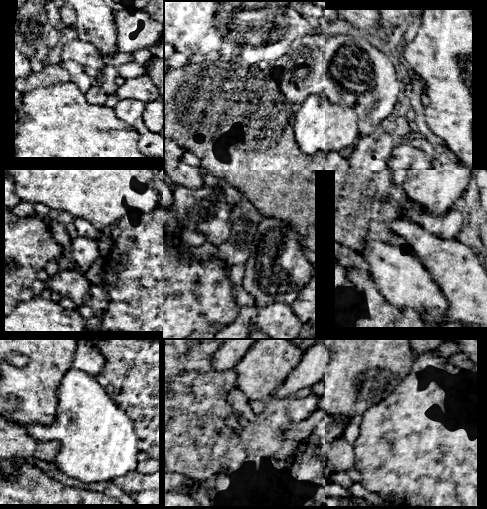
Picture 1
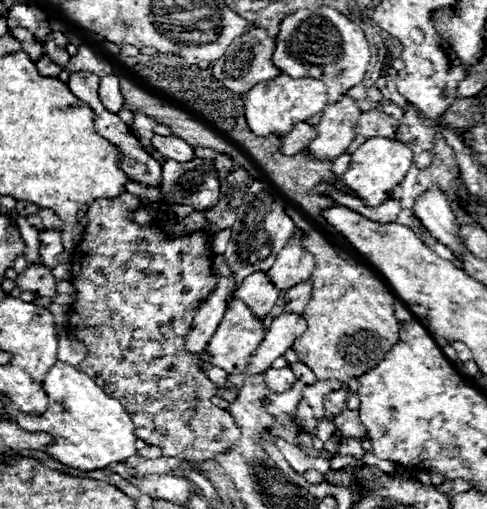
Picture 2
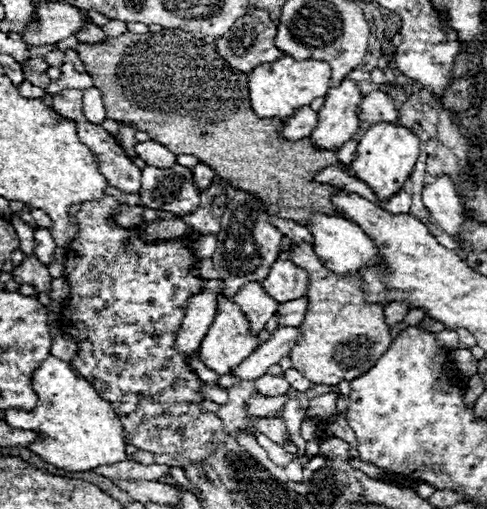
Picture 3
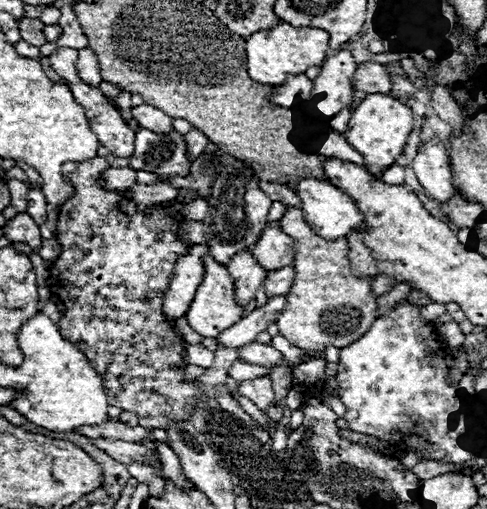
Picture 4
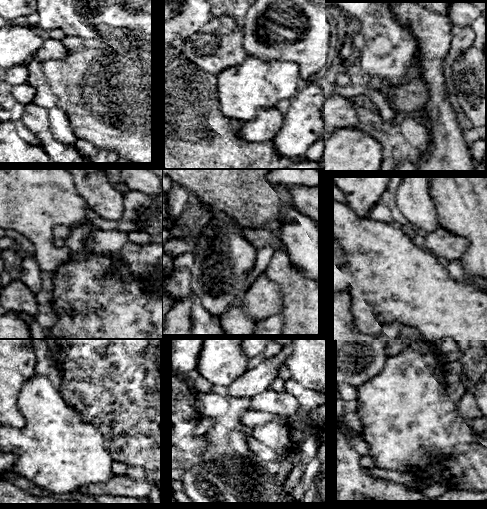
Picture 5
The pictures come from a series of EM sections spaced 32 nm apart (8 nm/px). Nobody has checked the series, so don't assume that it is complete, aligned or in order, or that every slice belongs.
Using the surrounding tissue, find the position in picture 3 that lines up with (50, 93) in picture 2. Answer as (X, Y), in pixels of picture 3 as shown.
(35, 112)

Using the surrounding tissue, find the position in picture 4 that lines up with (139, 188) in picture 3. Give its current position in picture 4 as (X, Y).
(133, 150)

